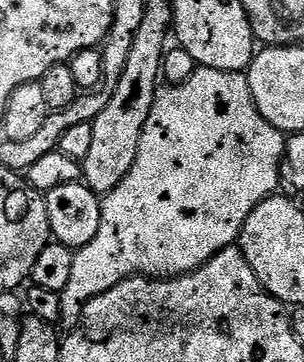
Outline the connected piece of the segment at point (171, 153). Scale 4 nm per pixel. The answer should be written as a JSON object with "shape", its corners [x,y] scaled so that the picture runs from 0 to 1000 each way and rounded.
{"shape":[[[651,182],[595,229],[526,243],[497,290],[497,323],[470,345],[457,423],[431,478],[378,511],[332,566],[326,644],[299,677],[247,696],[234,768],[201,818],[197,901],[237,909],[266,887],[273,854],[303,826],[378,798],[411,771],[569,771],[664,738],[734,688],[770,680],[826,588],[888,539],[914,536],[924,467],[941,448],[944,373],[878,334],[832,276],[806,196],[737,196]]]}

